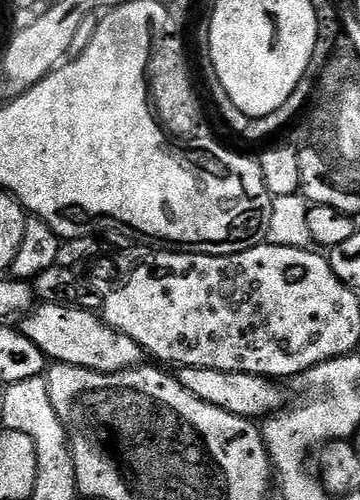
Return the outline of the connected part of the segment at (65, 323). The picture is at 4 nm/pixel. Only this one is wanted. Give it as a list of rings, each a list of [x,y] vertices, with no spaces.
[[[39,304],[20,321],[22,333],[51,362],[72,367],[84,367],[97,373],[119,373],[143,364],[144,351],[136,339],[113,329],[97,312],[73,304]]]

